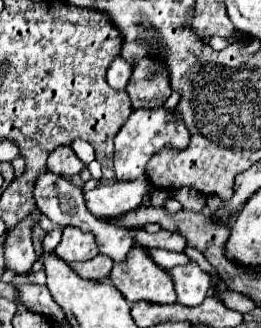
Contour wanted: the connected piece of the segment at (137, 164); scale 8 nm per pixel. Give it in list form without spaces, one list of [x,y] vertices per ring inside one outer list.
[[[152,108],[152,110],[134,110],[126,124],[120,128],[114,140],[114,172],[118,180],[136,180],[140,176],[146,176],[146,164],[148,160],[160,151],[160,148],[174,146],[184,148],[188,146],[188,130],[178,120],[176,114],[168,114],[164,108]]]

